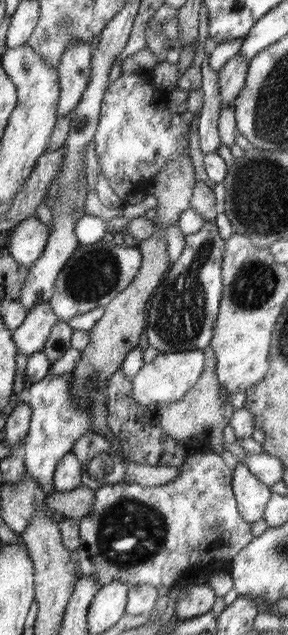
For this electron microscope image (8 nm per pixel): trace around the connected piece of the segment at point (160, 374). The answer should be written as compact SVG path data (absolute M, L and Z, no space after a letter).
M202 350L159 353L155 360L144 364L134 376L131 386L131 397L136 403L149 408L152 405L170 405L186 396L191 387L198 381L205 364Z

